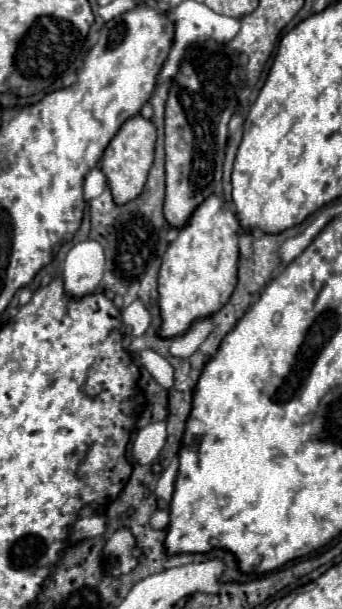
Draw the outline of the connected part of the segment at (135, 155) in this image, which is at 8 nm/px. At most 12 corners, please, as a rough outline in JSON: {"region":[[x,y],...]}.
{"region":[[141,114],[109,142],[101,168],[115,204],[137,198],[155,150]]}

